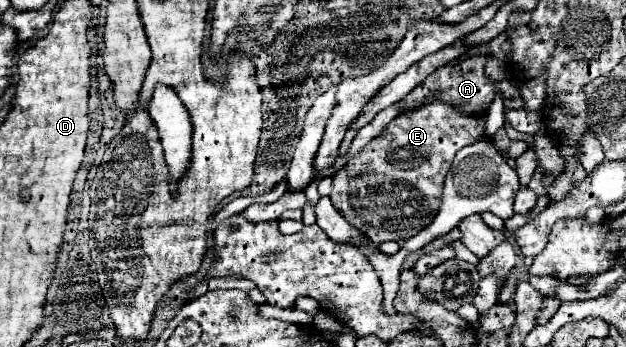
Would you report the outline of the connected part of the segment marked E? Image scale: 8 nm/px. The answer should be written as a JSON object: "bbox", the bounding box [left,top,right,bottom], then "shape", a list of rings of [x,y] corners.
{"bbox":[330,102,486,246],"shape":[[[432,102],[410,114],[396,116],[382,130],[380,136],[376,136],[372,142],[368,142],[358,156],[354,156],[344,168],[340,168],[332,176],[334,188],[332,188],[330,200],[334,202],[334,208],[354,228],[362,230],[362,234],[366,234],[366,238],[370,238],[376,246],[386,240],[406,240],[406,238],[418,234],[422,228],[426,228],[432,222],[432,218],[438,210],[444,176],[454,160],[454,154],[460,148],[464,148],[480,138],[486,138],[484,116],[462,114],[444,102]]]}

